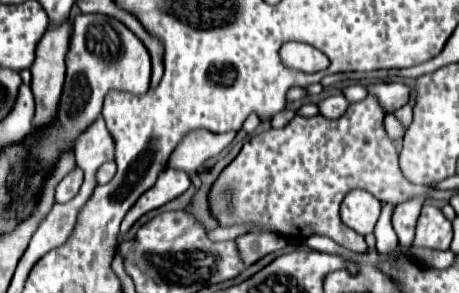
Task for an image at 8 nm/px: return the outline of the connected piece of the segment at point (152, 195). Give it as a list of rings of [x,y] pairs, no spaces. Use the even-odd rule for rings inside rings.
[[[165,168],[163,174],[153,184],[153,188],[149,188],[145,194],[141,194],[141,198],[125,214],[125,218],[121,222],[121,232],[127,232],[133,226],[133,222],[139,220],[145,212],[167,204],[169,200],[173,200],[179,194],[183,194],[189,186],[191,186],[191,180],[189,180],[189,176],[183,170]]]

